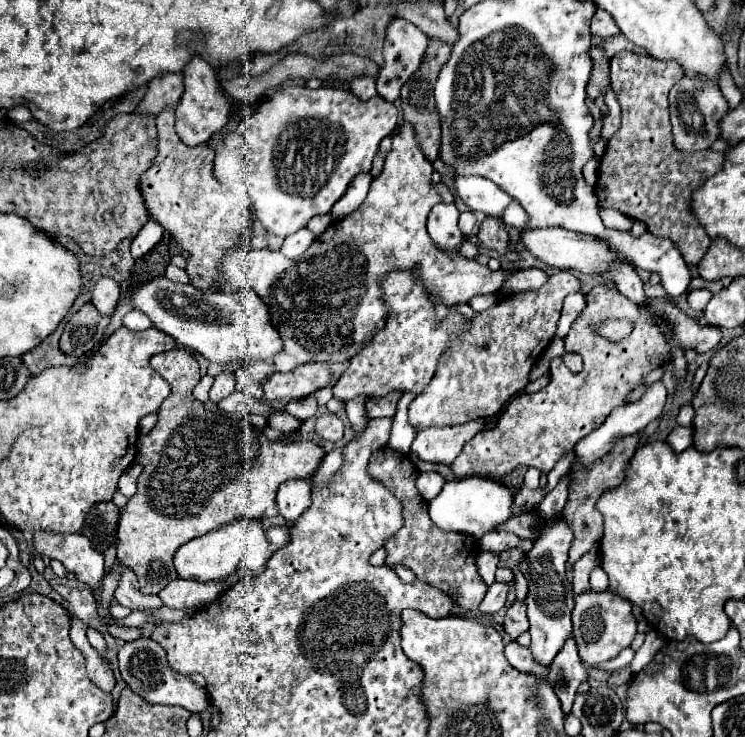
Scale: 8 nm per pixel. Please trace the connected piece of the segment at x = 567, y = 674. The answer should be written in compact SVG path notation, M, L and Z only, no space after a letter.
M569 639L563 647L563 651L553 659L549 665L551 671L547 675L551 687L555 689L557 697L561 699L563 713L571 715L571 705L577 695L577 687L587 679L587 667L583 665L575 641Z

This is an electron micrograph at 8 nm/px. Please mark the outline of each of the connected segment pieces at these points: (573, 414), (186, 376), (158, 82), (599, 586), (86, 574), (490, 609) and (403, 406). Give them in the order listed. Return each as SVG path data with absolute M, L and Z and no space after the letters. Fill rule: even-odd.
M597 285L585 295L585 301L587 301L587 307L573 321L571 331L565 337L565 351L575 351L583 357L583 363L585 363L583 371L581 373L571 373L567 369L567 365L563 363L563 359L555 357L551 361L551 381L545 389L541 389L539 393L533 393L533 395L529 395L529 393L515 395L503 407L503 411L495 419L493 427L485 427L483 431L479 431L479 435L475 435L469 443L465 443L463 451L451 463L451 467L453 467L453 471L459 479L473 477L473 475L499 479L499 477L511 473L515 467L535 467L543 473L549 473L553 469L553 465L567 451L571 451L575 447L575 443L579 439L589 435L593 429L597 429L605 421L605 417L611 413L611 409L625 403L625 397L643 381L643 377L649 371L667 363L667 341L663 339L663 333L625 295L619 295L619 291L613 289L613 287ZM607 319L629 319L629 321L635 323L635 329L629 337L621 339L619 343L611 343L611 341L601 339L599 335L593 333L595 321L607 321Z
M171 349L167 353L153 355L151 367L171 385L171 393L157 411L157 425L151 429L151 433L139 437L137 461L143 465L143 473L137 483L137 493L121 509L117 531L117 557L137 575L141 591L145 595L159 593L167 583L179 577L173 565L173 555L183 543L199 535L211 533L217 527L223 527L237 519L263 521L277 517L279 513L275 505L275 495L279 485L289 479L311 479L325 457L325 449L313 441L269 441L245 419L215 415L207 411L203 403L193 397L193 387L199 383L201 375L199 363L191 351Z
M183 73L159 75L149 83L147 93L135 111L151 117L157 117L165 107L175 111L181 95L183 95Z
M595 567L591 571L591 591L607 591L607 589L609 589L607 573L601 567Z
M33 533L35 549L51 559L59 559L67 571L75 573L79 581L89 585L91 593L97 597L101 591L101 579L105 575L103 555L95 551L89 539L81 533L71 535L51 535L51 533Z
M493 583L493 585L487 589L487 595L485 595L485 599L481 601L479 611L481 611L481 613L489 613L489 615L497 613L497 611L505 605L507 593L509 593L509 585L505 585L505 583Z
M406 393L398 401L397 413L394 417L392 430L390 434L389 448L407 454L410 451L411 444L415 438L416 431L408 422L408 406L415 398L412 393Z

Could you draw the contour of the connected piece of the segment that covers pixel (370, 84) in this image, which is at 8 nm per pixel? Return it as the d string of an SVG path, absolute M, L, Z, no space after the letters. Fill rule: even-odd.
M353 79L353 81L351 81L351 91L353 91L359 99L371 99L373 95L377 95L375 79Z

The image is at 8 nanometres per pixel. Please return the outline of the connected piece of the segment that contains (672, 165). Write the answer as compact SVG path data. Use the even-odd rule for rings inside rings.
M617 53L611 61L613 65L613 89L621 103L621 127L615 131L611 141L607 141L605 155L599 163L599 179L595 185L597 205L601 209L617 209L635 221L647 225L649 233L657 237L669 237L677 243L681 255L689 265L697 265L707 253L711 239L701 229L699 221L689 209L691 191L695 185L705 183L723 165L721 151L695 151L683 153L673 147L672 125L669 123L669 89L683 77L681 67L675 61L655 61L647 55L637 53ZM619 59L635 59L639 67L639 77L635 69L635 87L631 91L629 75L623 75Z

